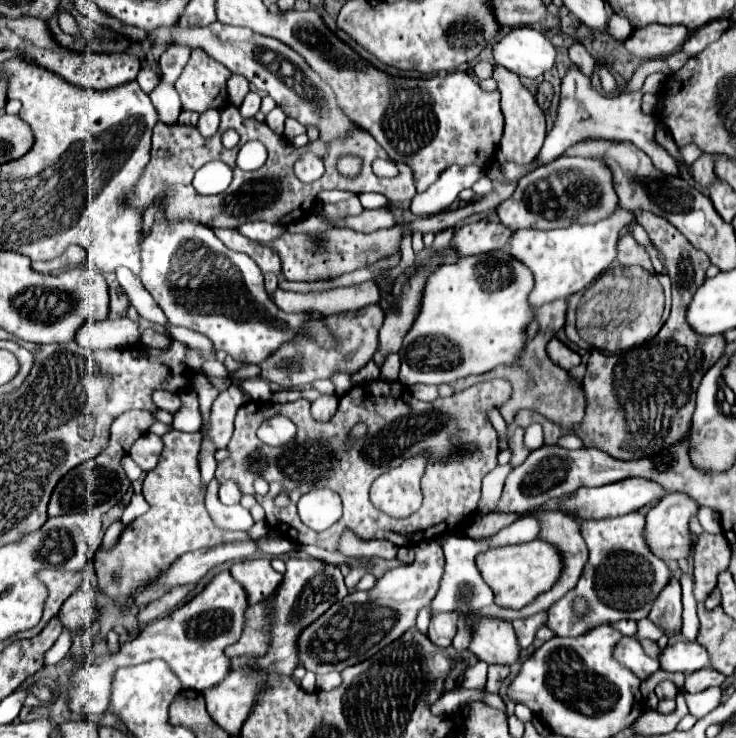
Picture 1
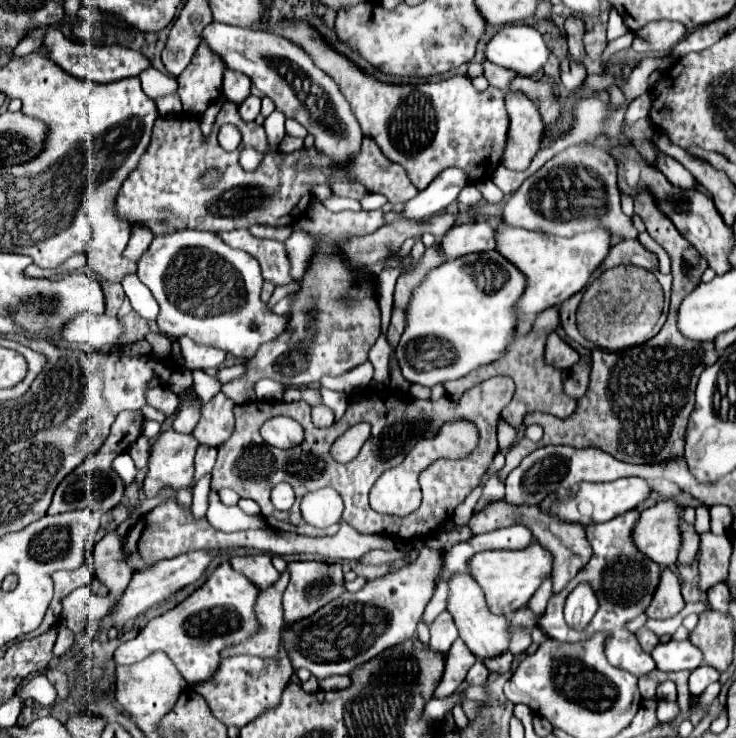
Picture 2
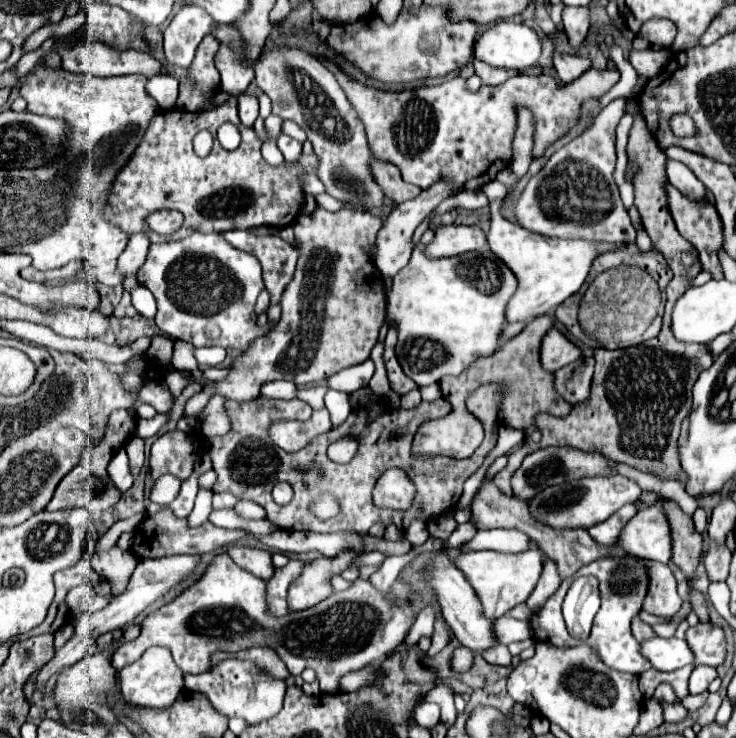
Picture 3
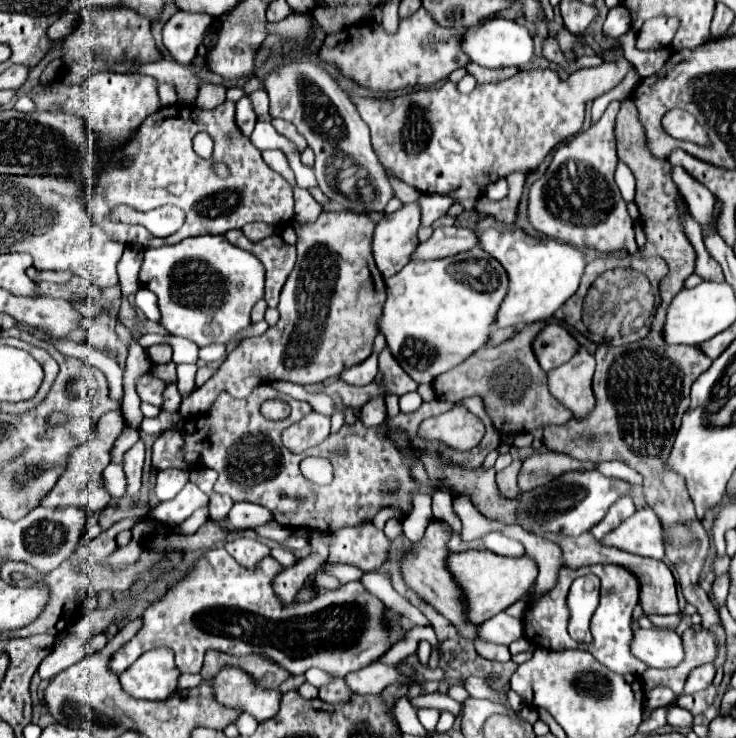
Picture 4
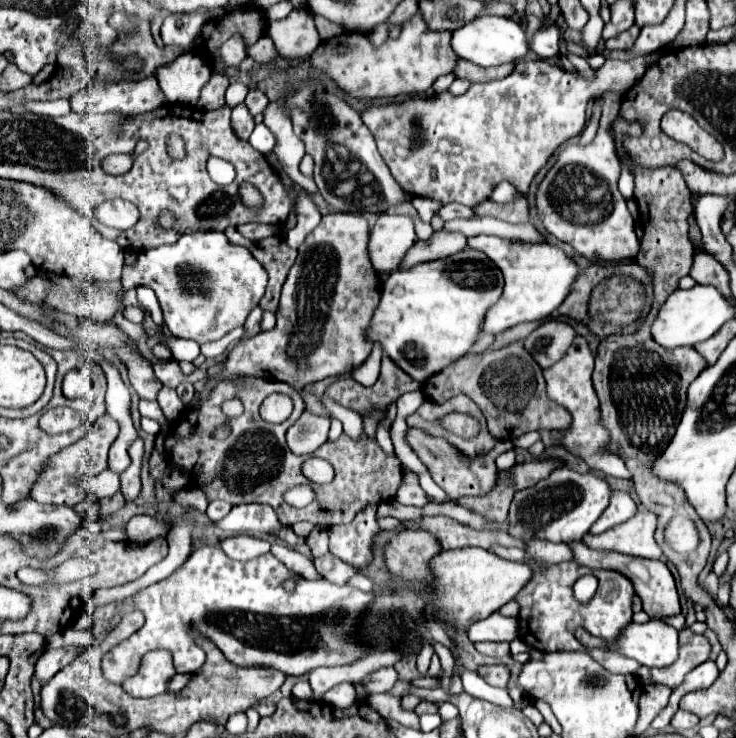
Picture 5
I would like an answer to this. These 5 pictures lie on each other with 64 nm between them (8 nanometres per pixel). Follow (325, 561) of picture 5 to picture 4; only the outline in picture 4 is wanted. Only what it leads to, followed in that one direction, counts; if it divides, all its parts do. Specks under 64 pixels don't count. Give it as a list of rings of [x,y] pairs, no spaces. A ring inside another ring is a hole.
[[[334,564],[332,566],[332,574],[340,580],[340,584],[348,584],[352,580],[358,580],[364,572],[356,566],[348,566],[348,564]]]

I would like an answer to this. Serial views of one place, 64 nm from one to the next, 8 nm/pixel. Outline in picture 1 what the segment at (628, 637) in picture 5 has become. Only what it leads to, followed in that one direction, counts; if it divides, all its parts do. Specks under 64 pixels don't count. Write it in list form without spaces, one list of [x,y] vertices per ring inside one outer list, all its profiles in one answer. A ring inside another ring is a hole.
[[[678,640],[660,650],[658,662],[660,662],[660,668],[666,672],[690,674],[690,672],[710,666],[710,656],[708,656],[706,648],[702,648],[700,644],[688,642],[688,640]]]

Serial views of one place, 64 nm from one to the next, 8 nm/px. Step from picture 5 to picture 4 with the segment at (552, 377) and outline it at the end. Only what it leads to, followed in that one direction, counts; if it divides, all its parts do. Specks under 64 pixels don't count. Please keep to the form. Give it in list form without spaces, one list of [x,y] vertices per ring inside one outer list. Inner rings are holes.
[[[578,346],[574,358],[548,372],[550,394],[562,402],[572,414],[582,420],[594,410],[596,398],[592,394],[594,356],[584,346]],[[596,462],[594,468],[598,472],[602,472],[604,476],[620,478],[620,480],[626,480],[626,482],[632,482],[632,484],[642,484],[642,476],[622,462]]]

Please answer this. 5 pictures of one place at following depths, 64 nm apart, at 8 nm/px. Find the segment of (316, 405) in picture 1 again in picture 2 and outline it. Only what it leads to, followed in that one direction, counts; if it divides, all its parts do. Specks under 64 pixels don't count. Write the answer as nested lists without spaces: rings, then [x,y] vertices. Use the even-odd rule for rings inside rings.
[[[320,404],[320,406],[314,406],[312,408],[312,422],[316,428],[328,428],[332,422],[334,422],[334,414],[328,406]]]

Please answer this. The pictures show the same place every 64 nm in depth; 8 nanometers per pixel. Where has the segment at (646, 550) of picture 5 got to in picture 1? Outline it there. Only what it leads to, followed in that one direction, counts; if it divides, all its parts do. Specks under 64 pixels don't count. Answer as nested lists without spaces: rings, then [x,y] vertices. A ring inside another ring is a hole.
[[[670,492],[664,496],[656,506],[652,506],[646,514],[646,526],[644,526],[644,536],[648,548],[662,560],[682,560],[688,558],[692,552],[692,538],[688,530],[688,520],[692,514],[696,514],[698,504],[682,492]]]

